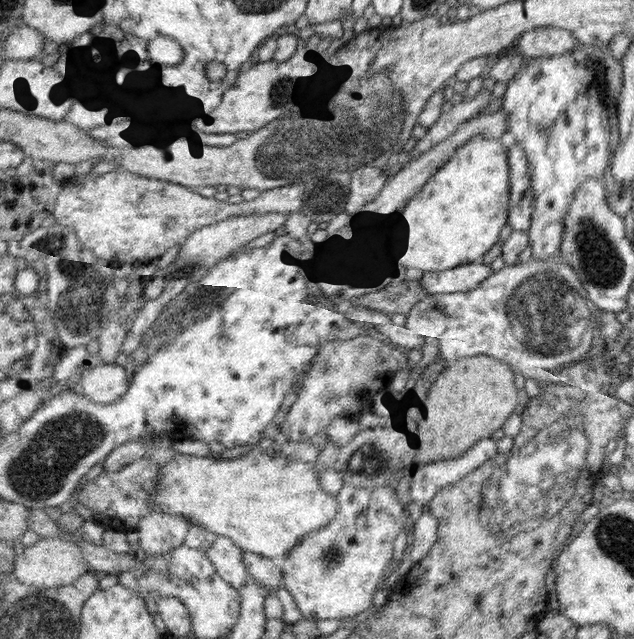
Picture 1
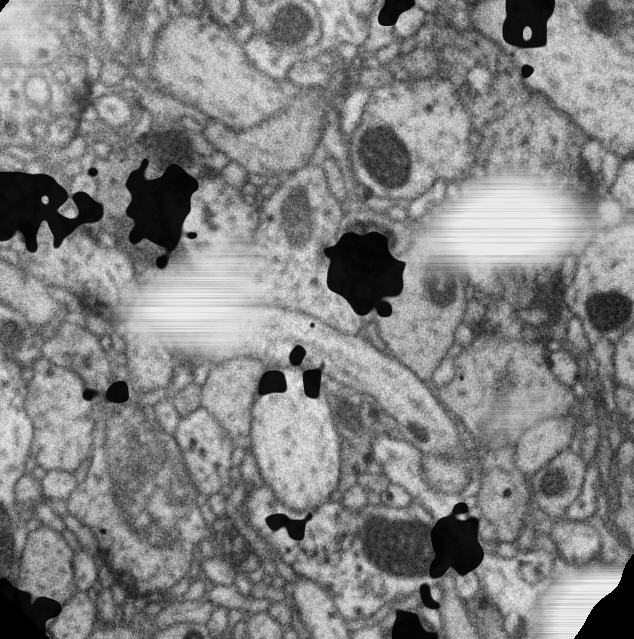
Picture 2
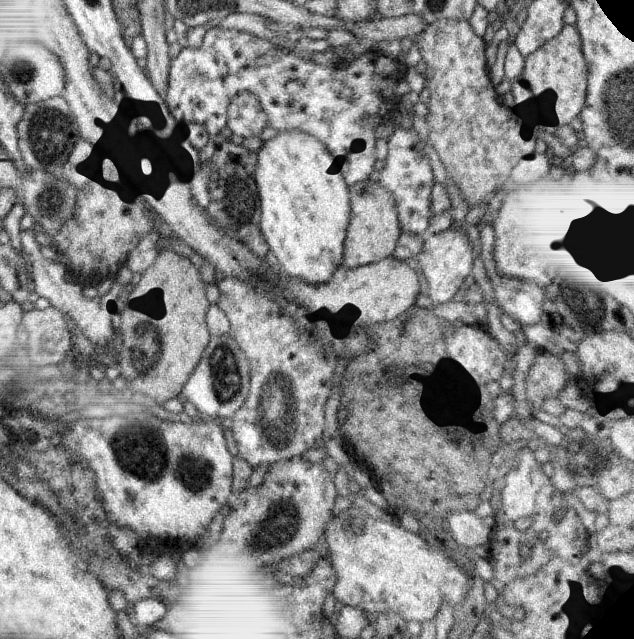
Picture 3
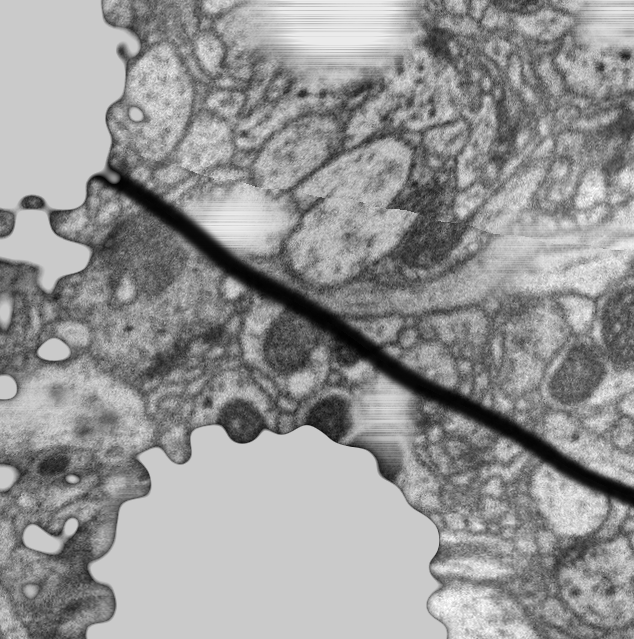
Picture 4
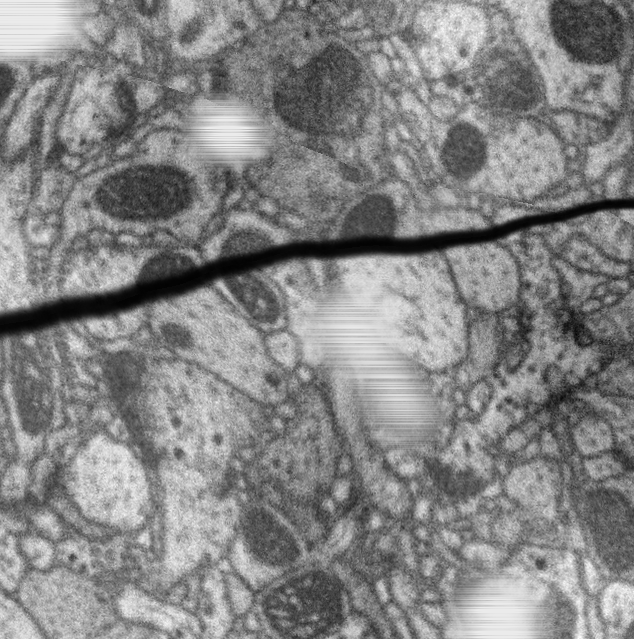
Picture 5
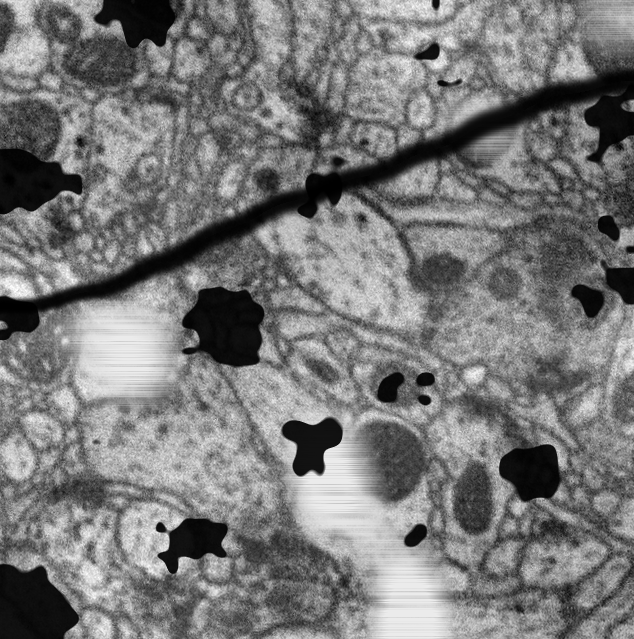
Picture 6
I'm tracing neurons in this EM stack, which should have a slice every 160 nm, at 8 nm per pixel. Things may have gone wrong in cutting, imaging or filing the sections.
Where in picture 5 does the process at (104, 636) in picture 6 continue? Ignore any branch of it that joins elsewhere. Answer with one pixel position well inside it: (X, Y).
(38, 554)

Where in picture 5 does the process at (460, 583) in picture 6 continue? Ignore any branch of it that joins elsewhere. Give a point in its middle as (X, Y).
(44, 231)

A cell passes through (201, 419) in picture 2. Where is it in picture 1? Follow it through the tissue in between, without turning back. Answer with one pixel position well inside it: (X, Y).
(368, 182)

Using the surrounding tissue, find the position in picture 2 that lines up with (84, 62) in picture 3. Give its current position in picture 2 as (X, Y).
(526, 556)

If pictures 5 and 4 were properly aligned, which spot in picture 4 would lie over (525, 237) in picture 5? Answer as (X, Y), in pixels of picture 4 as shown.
(248, 111)

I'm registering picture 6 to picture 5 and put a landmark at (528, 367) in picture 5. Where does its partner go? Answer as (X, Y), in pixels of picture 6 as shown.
(250, 132)

